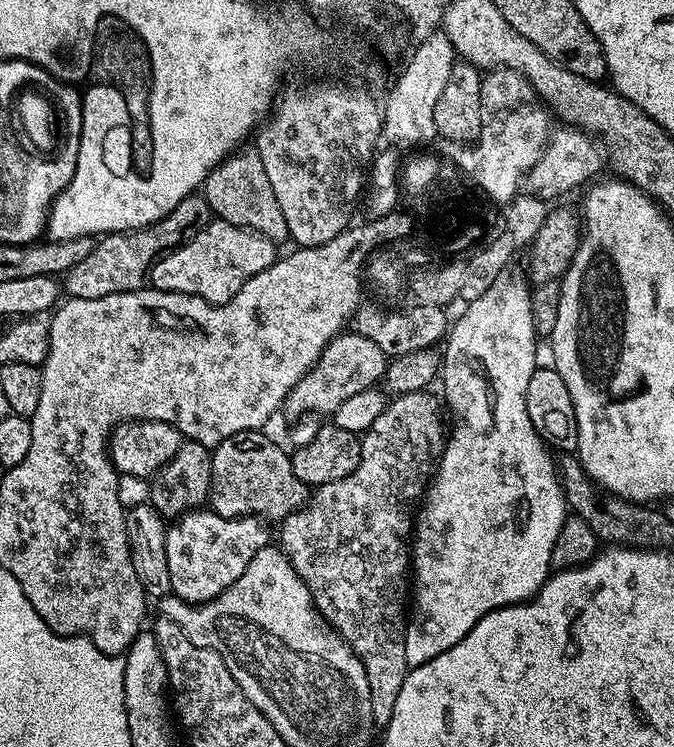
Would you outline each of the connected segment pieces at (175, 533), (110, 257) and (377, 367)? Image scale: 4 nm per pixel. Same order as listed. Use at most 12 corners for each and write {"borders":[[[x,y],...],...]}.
{"borders":[[[254,516],[167,525],[171,595],[205,604],[269,547]],[[203,195],[96,240],[63,273],[71,299],[137,292],[213,219]],[[341,332],[284,400],[283,415],[335,414],[377,387],[389,357]]]}

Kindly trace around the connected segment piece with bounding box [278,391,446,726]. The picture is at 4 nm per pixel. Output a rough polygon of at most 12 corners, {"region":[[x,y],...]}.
{"region":[[392,396],[360,464],[279,525],[372,718],[406,662],[414,509],[441,401]]}

